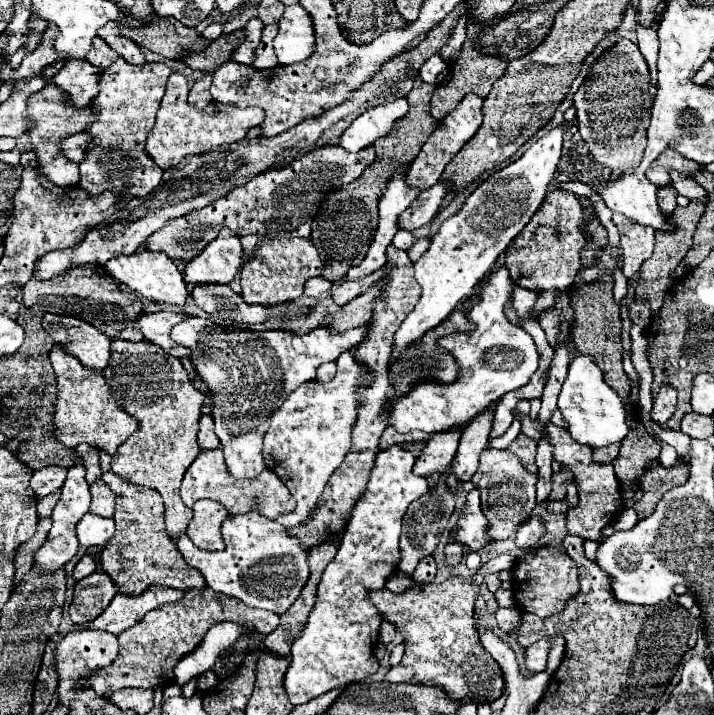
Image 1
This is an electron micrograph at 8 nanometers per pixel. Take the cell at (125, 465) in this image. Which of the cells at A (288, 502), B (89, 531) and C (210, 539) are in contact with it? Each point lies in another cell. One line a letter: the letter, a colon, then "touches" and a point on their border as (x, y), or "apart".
A: touches (182, 479)
B: apart
C: touches (190, 519)

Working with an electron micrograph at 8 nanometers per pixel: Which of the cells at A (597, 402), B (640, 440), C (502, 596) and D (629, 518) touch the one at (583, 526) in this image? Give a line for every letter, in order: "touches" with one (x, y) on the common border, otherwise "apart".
A: touches (576, 440)
B: touches (615, 472)
C: apart
D: touches (610, 523)

